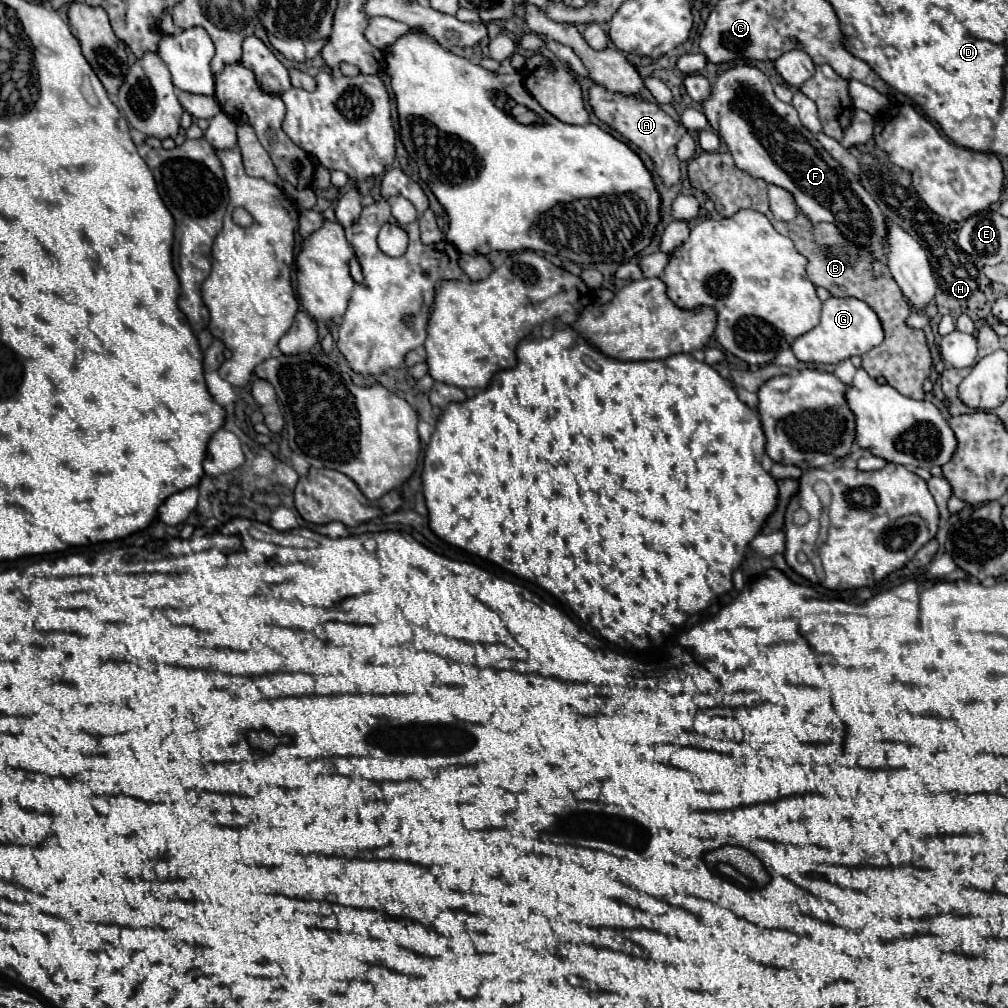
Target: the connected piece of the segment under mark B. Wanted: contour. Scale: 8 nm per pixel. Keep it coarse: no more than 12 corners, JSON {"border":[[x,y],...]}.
{"border":[[772,219],[808,259],[816,287],[878,313],[886,337],[862,355],[870,377],[924,399],[924,331],[892,275],[832,223]]}

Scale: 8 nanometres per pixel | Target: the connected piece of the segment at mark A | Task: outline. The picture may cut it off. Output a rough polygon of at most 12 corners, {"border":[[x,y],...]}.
{"border":[[590,89],[596,117],[680,181],[684,125],[638,95]]}

